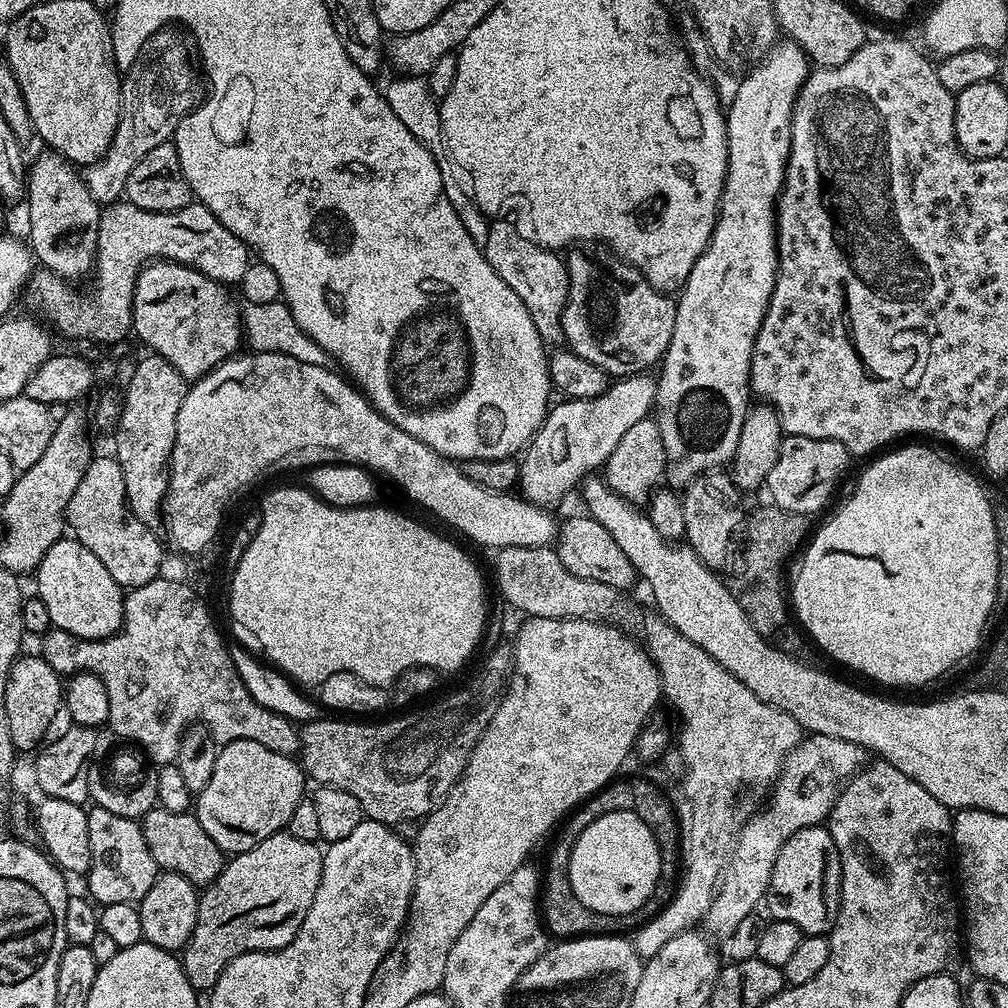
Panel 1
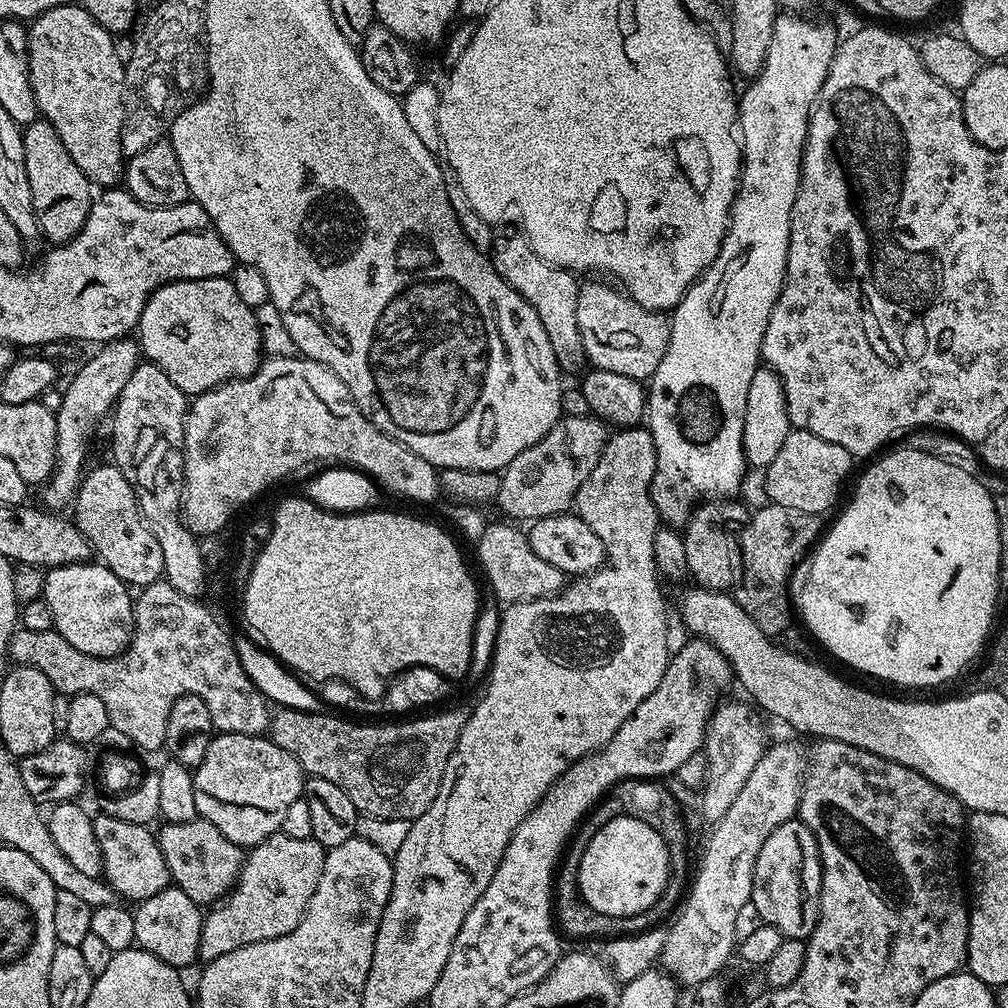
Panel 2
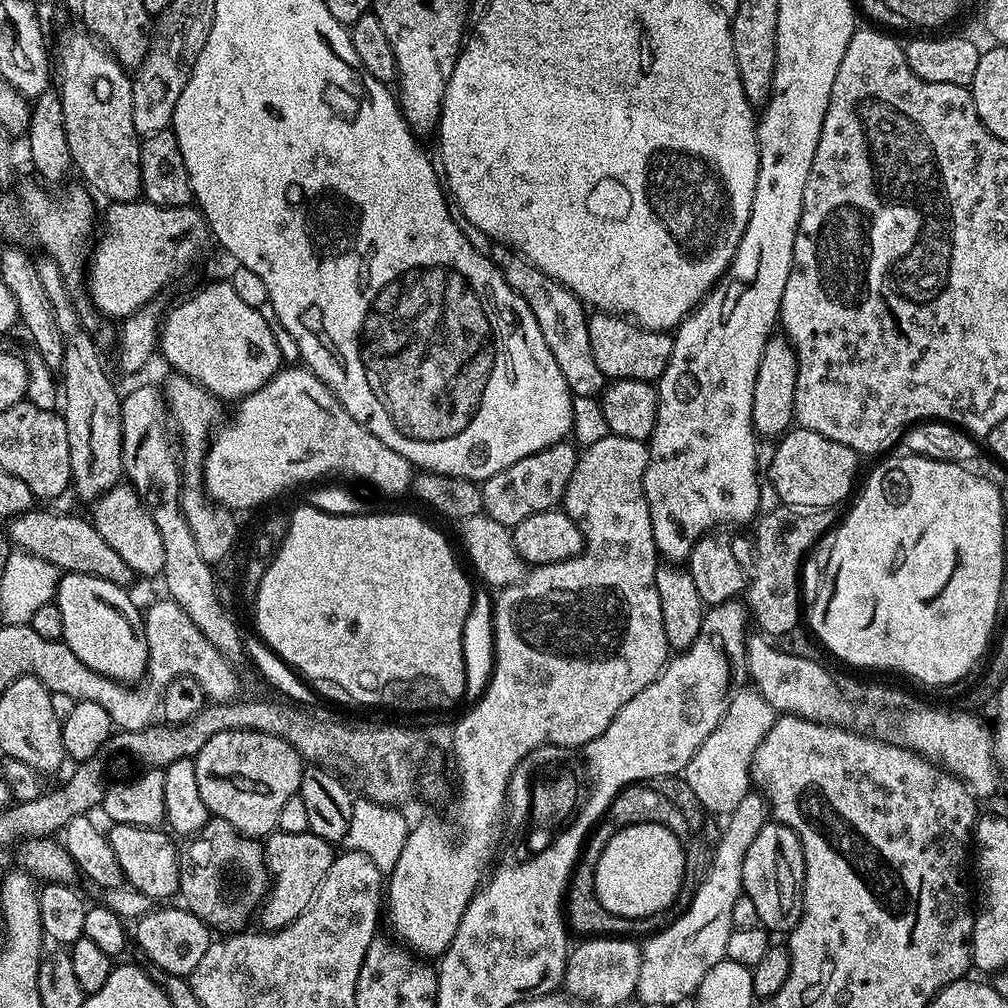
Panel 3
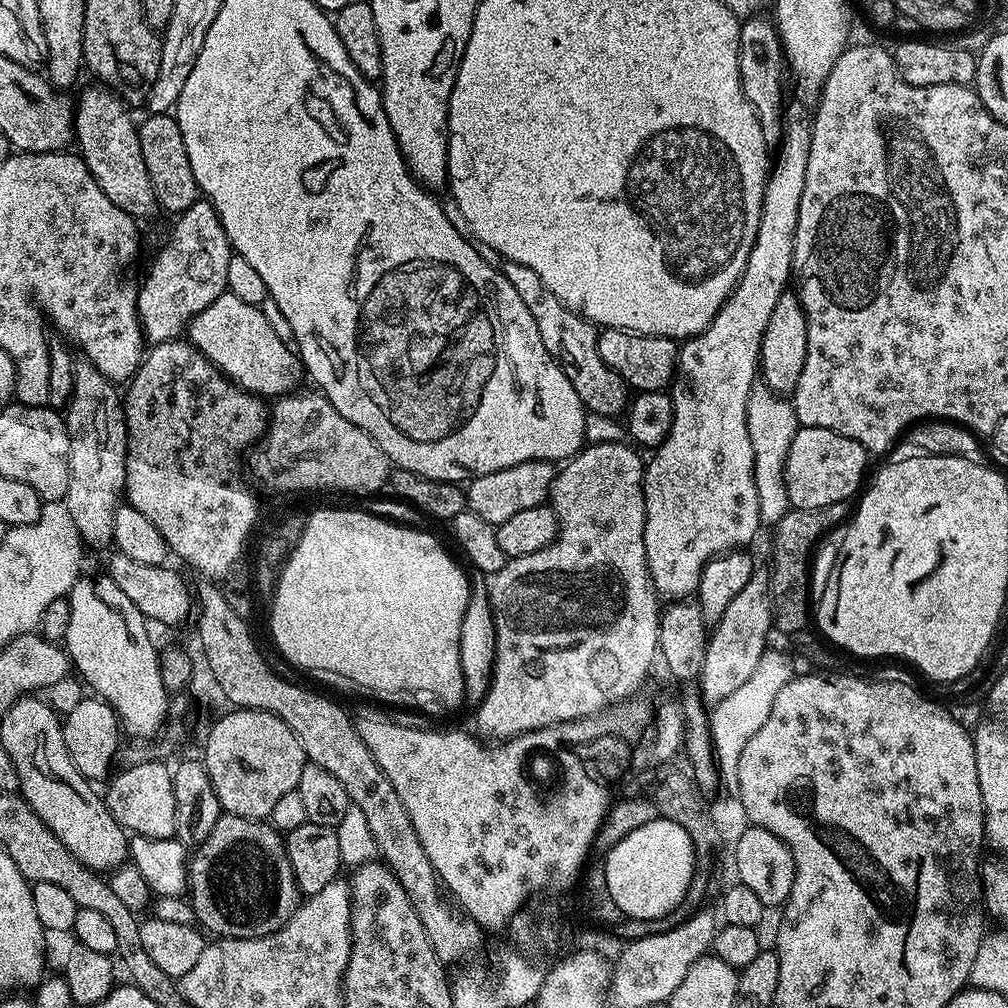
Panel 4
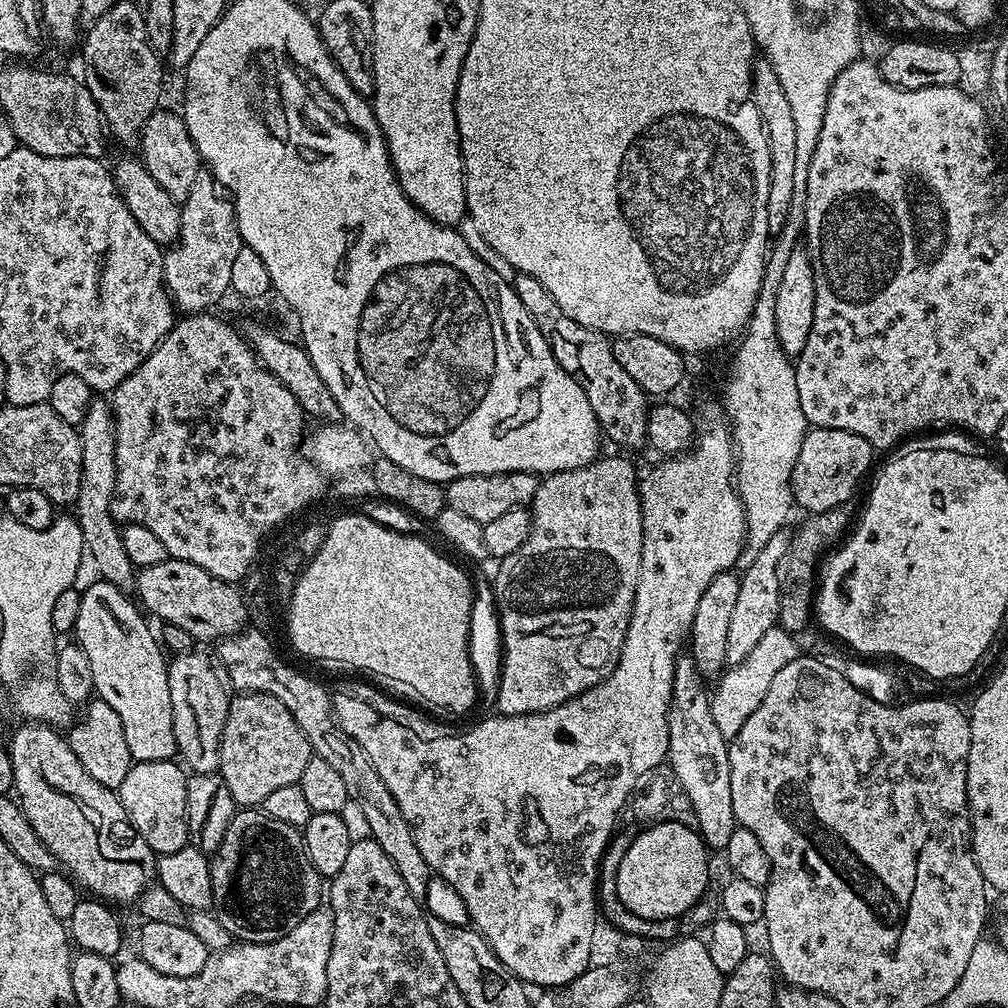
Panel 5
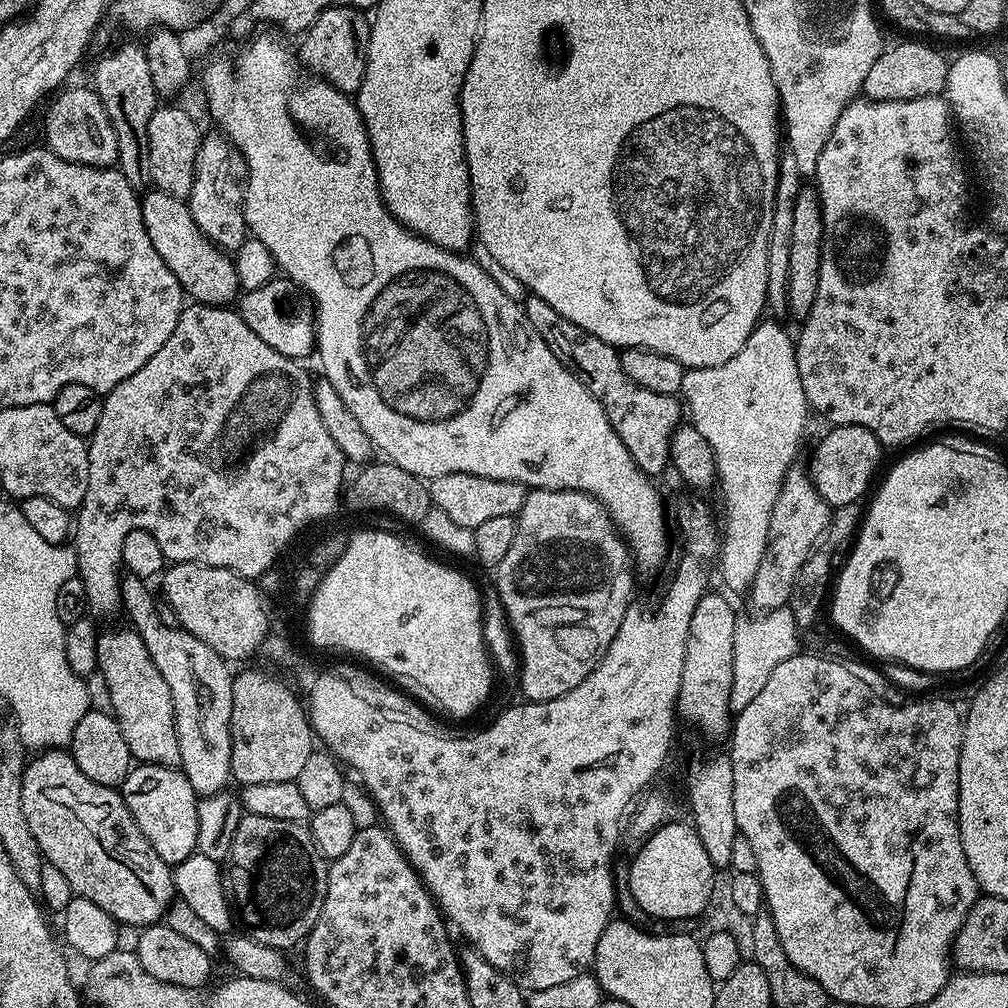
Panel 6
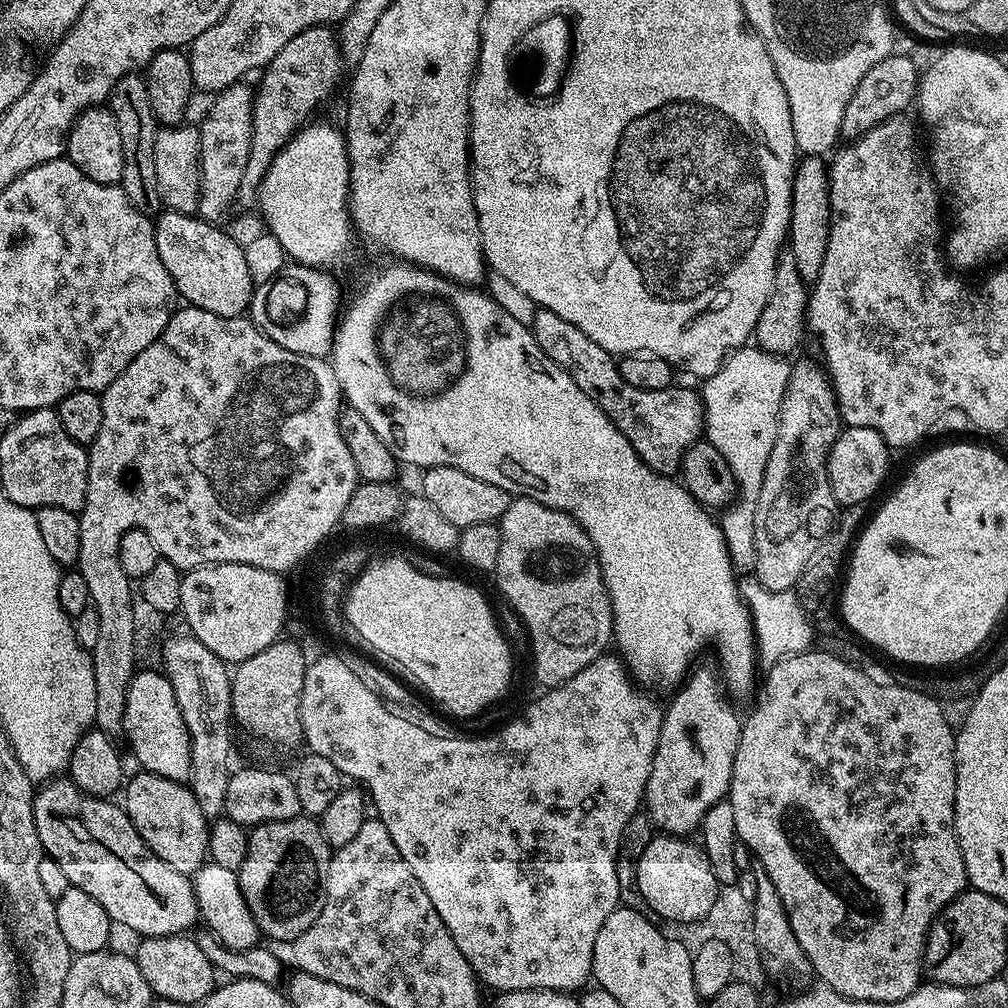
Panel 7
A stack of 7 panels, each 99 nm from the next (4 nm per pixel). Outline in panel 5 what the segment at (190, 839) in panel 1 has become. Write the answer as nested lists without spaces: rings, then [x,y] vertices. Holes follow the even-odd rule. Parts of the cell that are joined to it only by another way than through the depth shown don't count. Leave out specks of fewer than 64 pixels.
[[[263,810],[237,811],[236,816],[230,822],[230,826],[226,826],[226,834],[222,838],[222,846],[218,846],[218,850],[211,853],[210,856],[210,886],[212,887],[213,905],[218,909],[222,926],[226,926],[226,930],[230,930],[233,938],[246,944],[274,942],[278,938],[290,934],[290,930],[294,930],[294,926],[298,926],[298,922],[302,922],[302,918],[306,918],[310,913],[317,911],[321,907],[322,888],[320,892],[320,883],[322,883],[321,874],[310,862],[310,858],[304,849],[303,831],[294,826],[286,826],[286,822],[278,822],[278,818],[270,818]]]

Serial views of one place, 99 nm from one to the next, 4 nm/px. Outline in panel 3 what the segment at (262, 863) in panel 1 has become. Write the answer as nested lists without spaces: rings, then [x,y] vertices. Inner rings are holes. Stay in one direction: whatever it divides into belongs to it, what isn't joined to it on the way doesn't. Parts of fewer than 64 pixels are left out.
[[[279,830],[263,841],[264,860],[268,863],[270,891],[258,912],[259,927],[264,930],[285,928],[302,913],[307,912],[320,888],[326,870],[334,859],[333,845],[307,831],[302,834],[286,834]]]

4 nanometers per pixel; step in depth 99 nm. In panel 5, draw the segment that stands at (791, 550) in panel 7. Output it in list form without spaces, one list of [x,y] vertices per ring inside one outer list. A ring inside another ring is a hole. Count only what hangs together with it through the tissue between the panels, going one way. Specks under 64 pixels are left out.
[[[782,530],[766,542],[755,553],[752,565],[740,576],[738,586],[738,602],[734,605],[734,611],[730,618],[730,634],[726,638],[726,654],[728,664],[740,664],[758,646],[762,639],[762,634],[766,630],[777,627],[780,615],[778,614],[778,598],[780,597],[780,578],[782,575],[782,565],[788,555],[788,545],[790,536],[787,531]]]

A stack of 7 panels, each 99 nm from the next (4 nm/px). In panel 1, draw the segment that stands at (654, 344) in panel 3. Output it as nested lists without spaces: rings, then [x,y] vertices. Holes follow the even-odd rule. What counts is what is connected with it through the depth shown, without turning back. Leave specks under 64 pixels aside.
[[[573,247],[566,256],[568,293],[562,330],[567,347],[612,378],[655,369],[663,361],[674,334],[676,300],[655,288],[635,266],[614,258],[611,251],[583,252],[580,248]],[[604,276],[616,277],[607,280]]]

